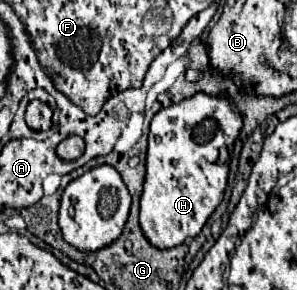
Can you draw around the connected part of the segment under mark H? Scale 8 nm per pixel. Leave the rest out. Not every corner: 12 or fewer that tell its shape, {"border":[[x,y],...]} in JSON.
{"border":[[195,93],[151,121],[141,229],[169,249],[221,203],[243,115]]}

